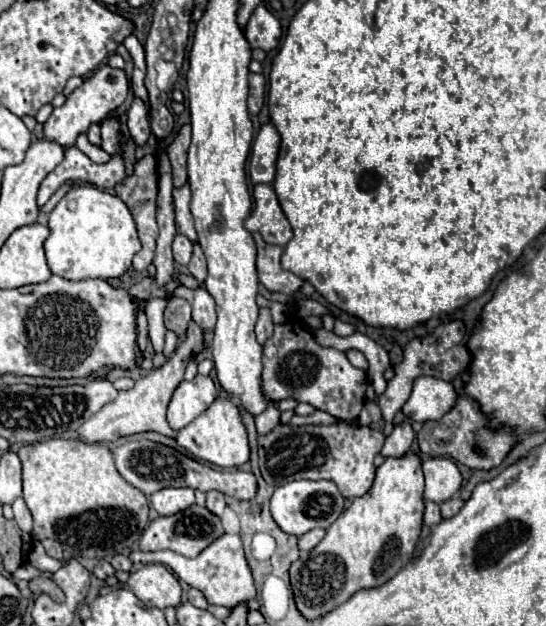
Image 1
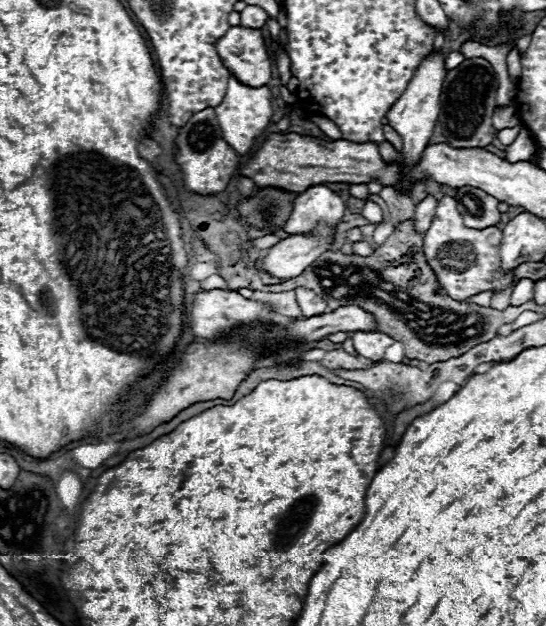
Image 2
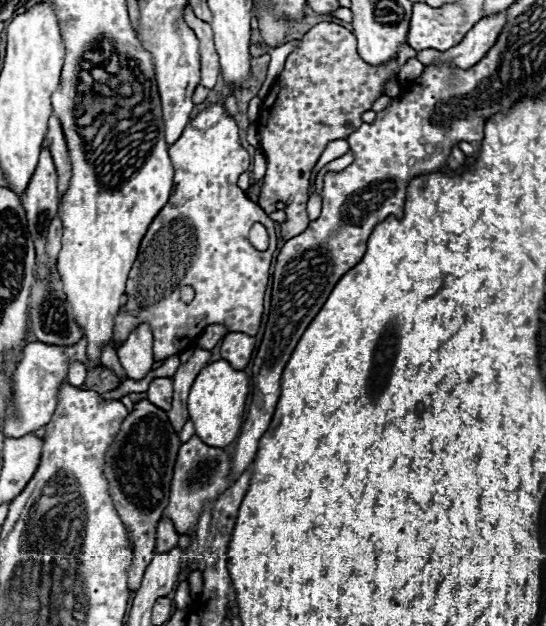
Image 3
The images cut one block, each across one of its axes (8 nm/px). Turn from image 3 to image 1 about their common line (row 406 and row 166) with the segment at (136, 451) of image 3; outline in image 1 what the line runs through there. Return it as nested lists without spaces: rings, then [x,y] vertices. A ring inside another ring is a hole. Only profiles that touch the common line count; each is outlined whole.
[[[146,154],[144,158],[140,158],[134,166],[134,174],[126,176],[122,182],[118,182],[114,186],[116,196],[130,208],[130,214],[134,216],[136,228],[138,228],[138,236],[142,242],[142,250],[134,256],[134,268],[136,270],[146,270],[152,260],[154,260],[154,246],[156,246],[156,238],[158,238],[158,226],[156,226],[156,196],[158,196],[158,156],[156,154]]]

